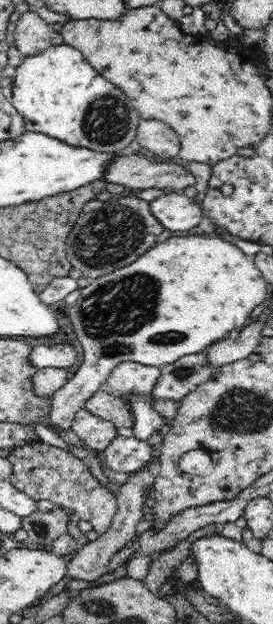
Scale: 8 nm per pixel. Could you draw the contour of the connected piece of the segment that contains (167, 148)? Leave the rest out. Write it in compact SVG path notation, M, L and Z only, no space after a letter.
M139 120L135 140L146 151L165 160L178 161L180 138L167 123L158 120Z

